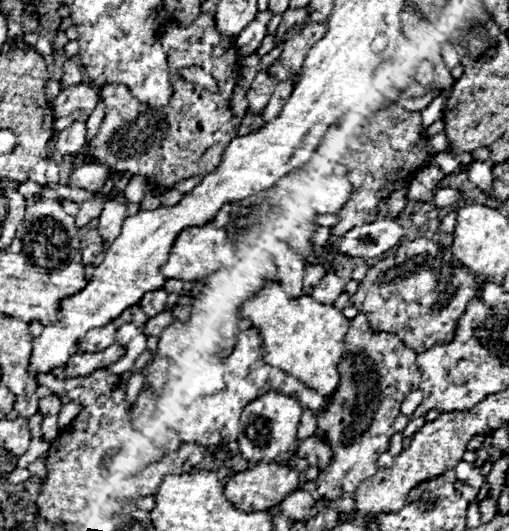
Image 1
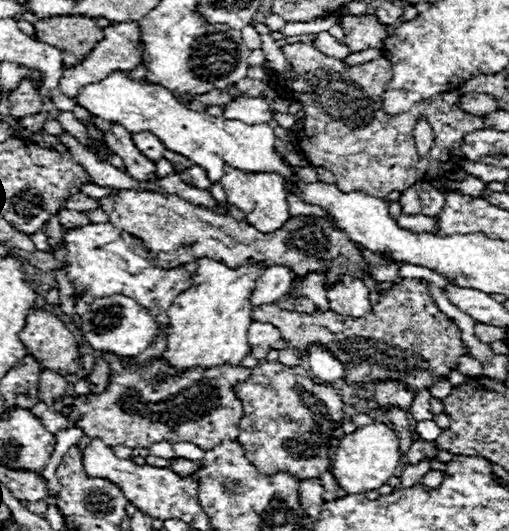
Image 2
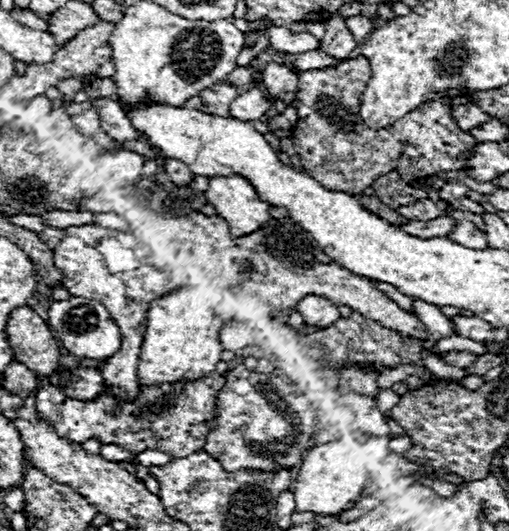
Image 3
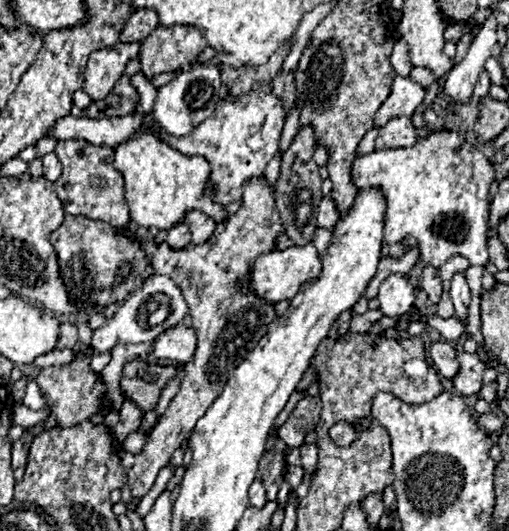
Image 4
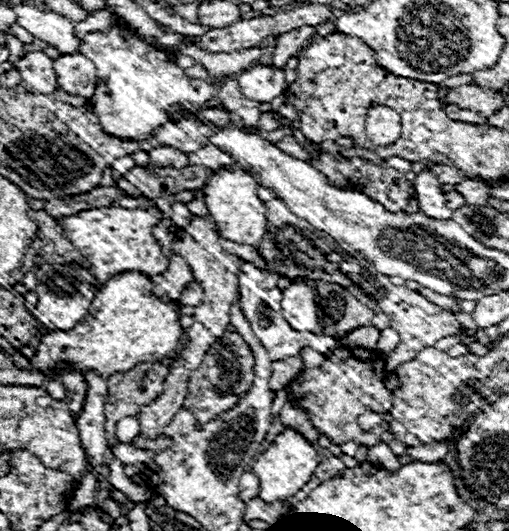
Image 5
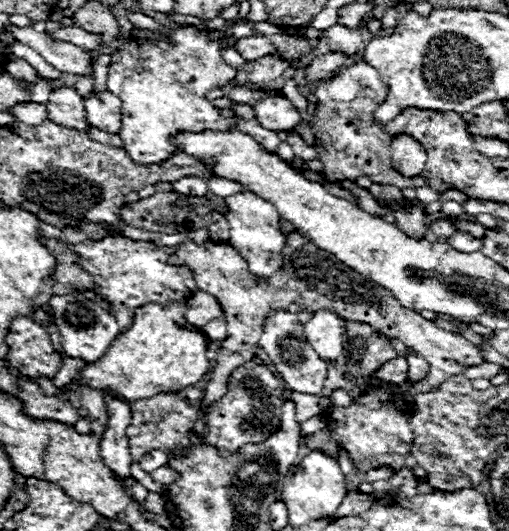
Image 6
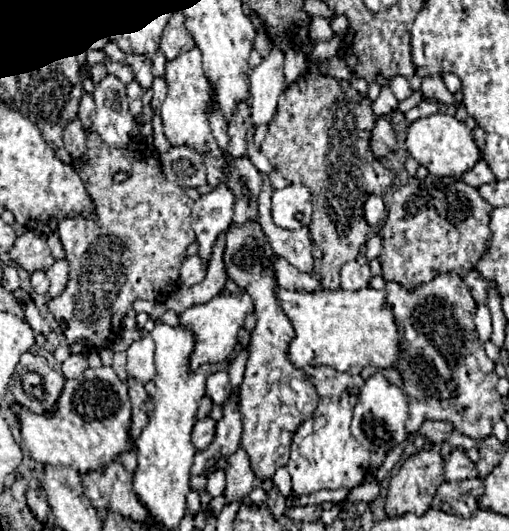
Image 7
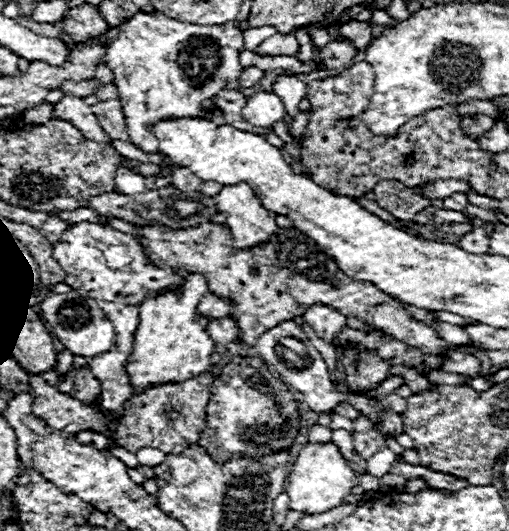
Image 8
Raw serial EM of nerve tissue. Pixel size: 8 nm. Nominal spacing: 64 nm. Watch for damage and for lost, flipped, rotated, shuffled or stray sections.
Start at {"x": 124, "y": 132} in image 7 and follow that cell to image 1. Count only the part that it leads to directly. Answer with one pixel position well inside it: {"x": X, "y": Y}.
{"x": 237, "y": 7}

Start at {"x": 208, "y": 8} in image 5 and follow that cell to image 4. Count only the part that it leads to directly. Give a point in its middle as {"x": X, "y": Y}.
{"x": 459, "y": 295}

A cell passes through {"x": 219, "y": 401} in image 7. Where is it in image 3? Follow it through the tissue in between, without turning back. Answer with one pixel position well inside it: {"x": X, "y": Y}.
{"x": 179, "y": 173}

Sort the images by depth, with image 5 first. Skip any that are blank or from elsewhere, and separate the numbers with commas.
5, 6, 4, 8, 3, 1, 2, 7

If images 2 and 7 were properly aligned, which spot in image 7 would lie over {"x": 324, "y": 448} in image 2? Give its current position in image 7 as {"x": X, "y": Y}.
{"x": 448, "y": 190}

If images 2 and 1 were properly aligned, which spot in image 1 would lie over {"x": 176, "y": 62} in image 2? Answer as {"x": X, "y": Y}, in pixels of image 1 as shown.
{"x": 36, "y": 279}

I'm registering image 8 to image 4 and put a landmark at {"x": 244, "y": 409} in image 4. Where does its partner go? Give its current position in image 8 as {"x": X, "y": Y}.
{"x": 388, "y": 258}

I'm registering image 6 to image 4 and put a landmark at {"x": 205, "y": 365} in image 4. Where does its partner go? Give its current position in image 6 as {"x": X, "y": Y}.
{"x": 345, "y": 299}

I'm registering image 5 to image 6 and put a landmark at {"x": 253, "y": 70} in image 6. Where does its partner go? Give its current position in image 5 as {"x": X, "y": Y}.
{"x": 229, "y": 38}

